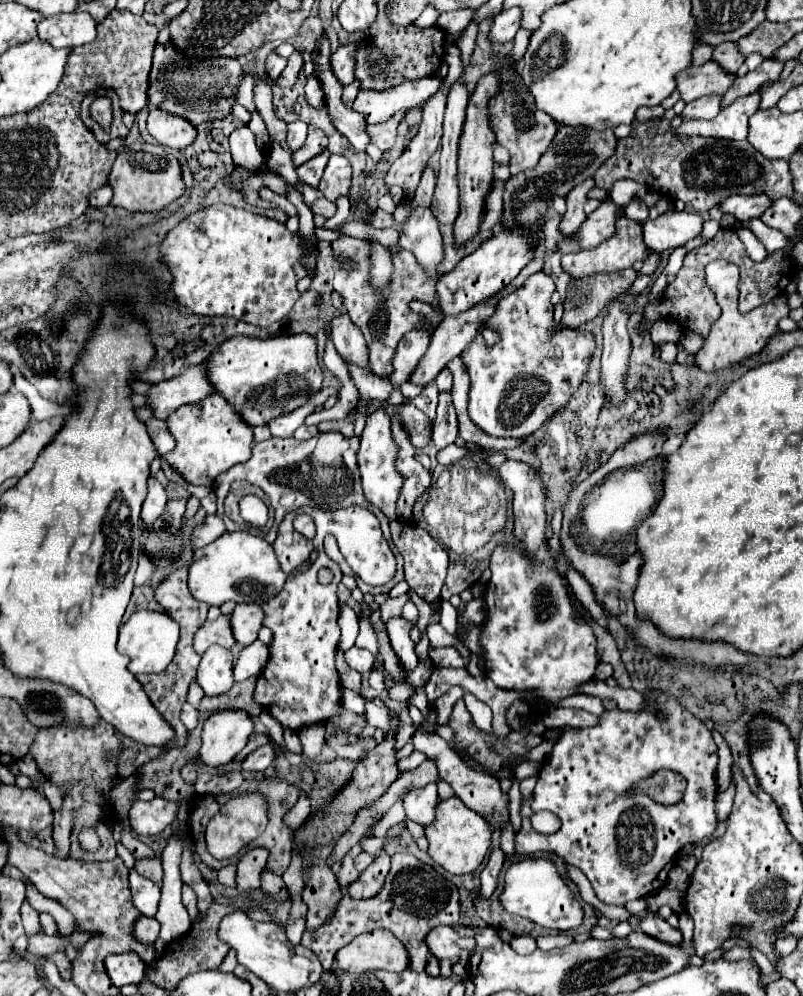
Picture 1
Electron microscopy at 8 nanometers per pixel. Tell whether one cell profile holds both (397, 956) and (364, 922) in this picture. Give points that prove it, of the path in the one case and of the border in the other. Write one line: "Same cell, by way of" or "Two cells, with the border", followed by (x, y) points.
Two cells, with the border (333, 969), (335, 954), (343, 946), (350, 944), (357, 936), (374, 932), (376, 929), (385, 929), (392, 932), (403, 942), (410, 956), (409, 967)

